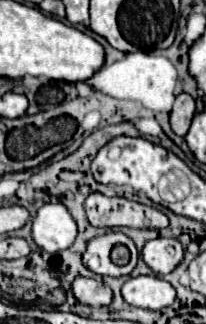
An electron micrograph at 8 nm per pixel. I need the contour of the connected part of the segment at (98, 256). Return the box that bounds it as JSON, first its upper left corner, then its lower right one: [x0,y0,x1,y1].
[82,231,140,277]

